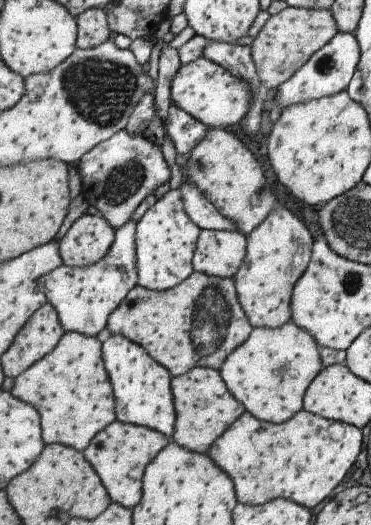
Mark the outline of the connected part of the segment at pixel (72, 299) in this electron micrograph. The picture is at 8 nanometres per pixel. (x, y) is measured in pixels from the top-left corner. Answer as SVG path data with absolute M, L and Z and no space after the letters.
M128 220L115 229L115 239L106 256L96 264L87 267L67 267L62 264L39 280L48 302L56 309L60 324L65 332L79 332L96 337L100 330L107 328L110 314L137 285L137 246L135 230L137 222Z

